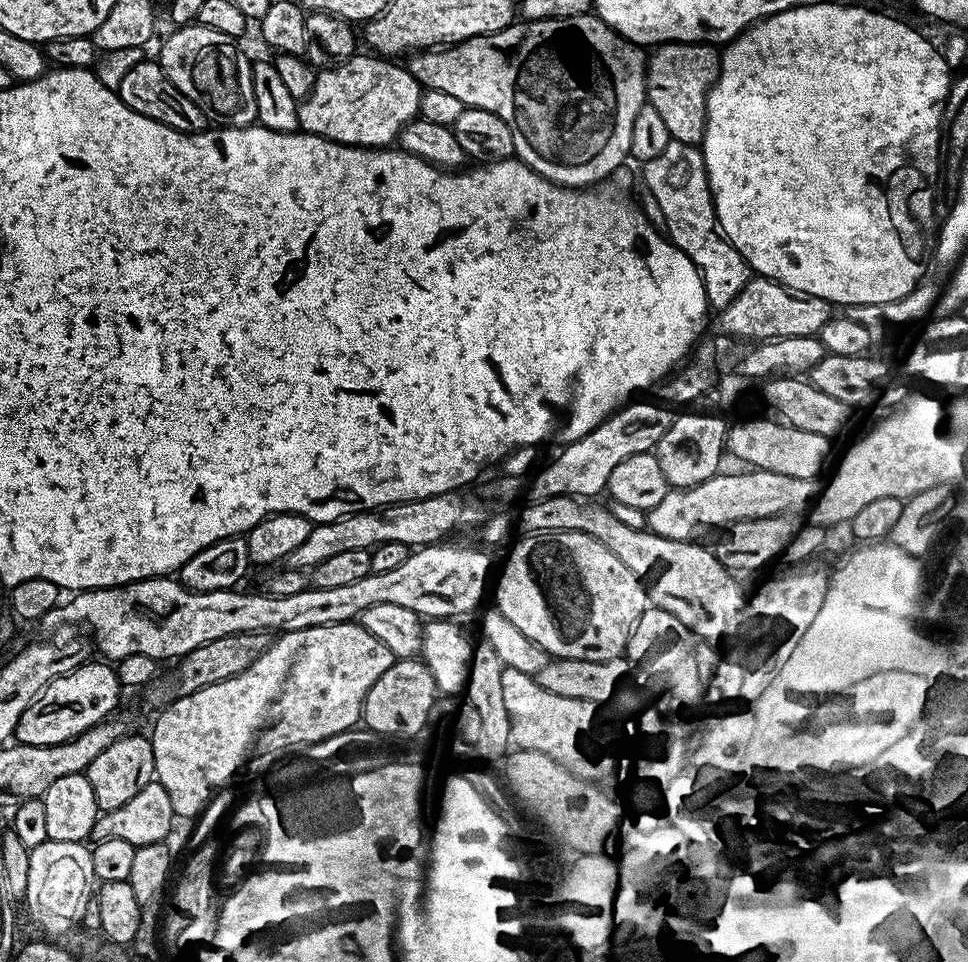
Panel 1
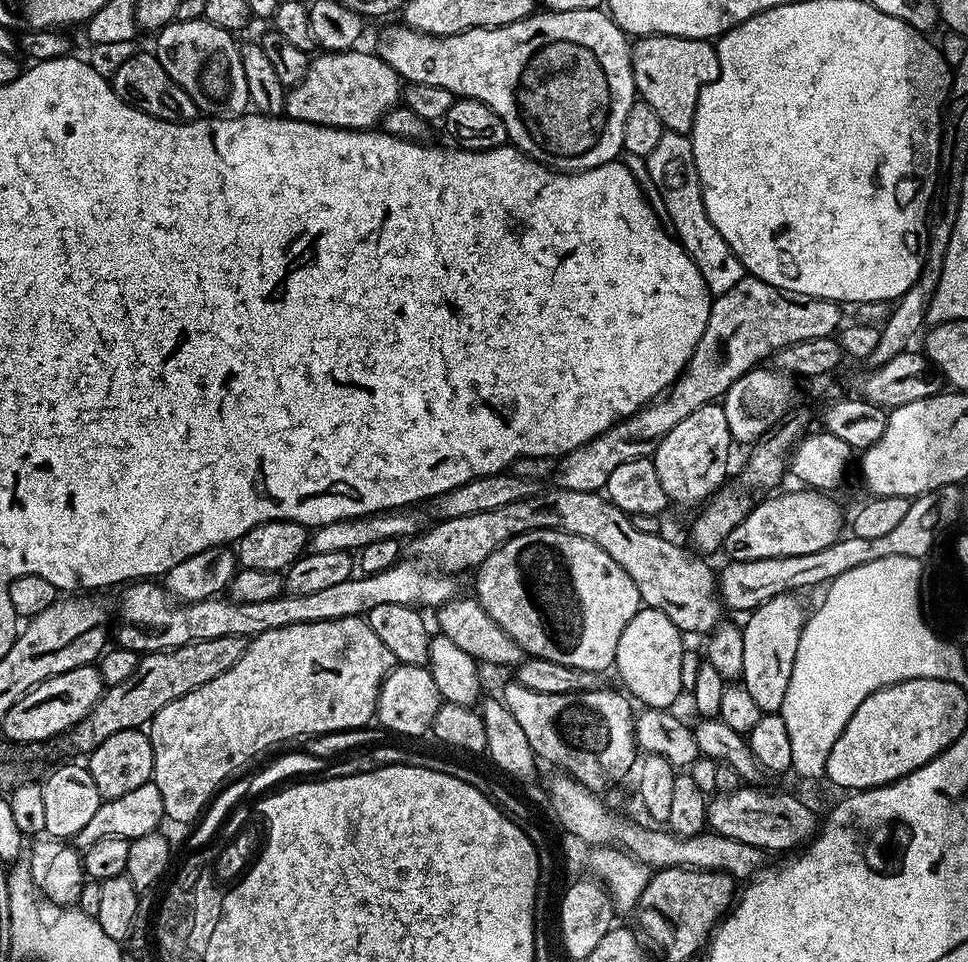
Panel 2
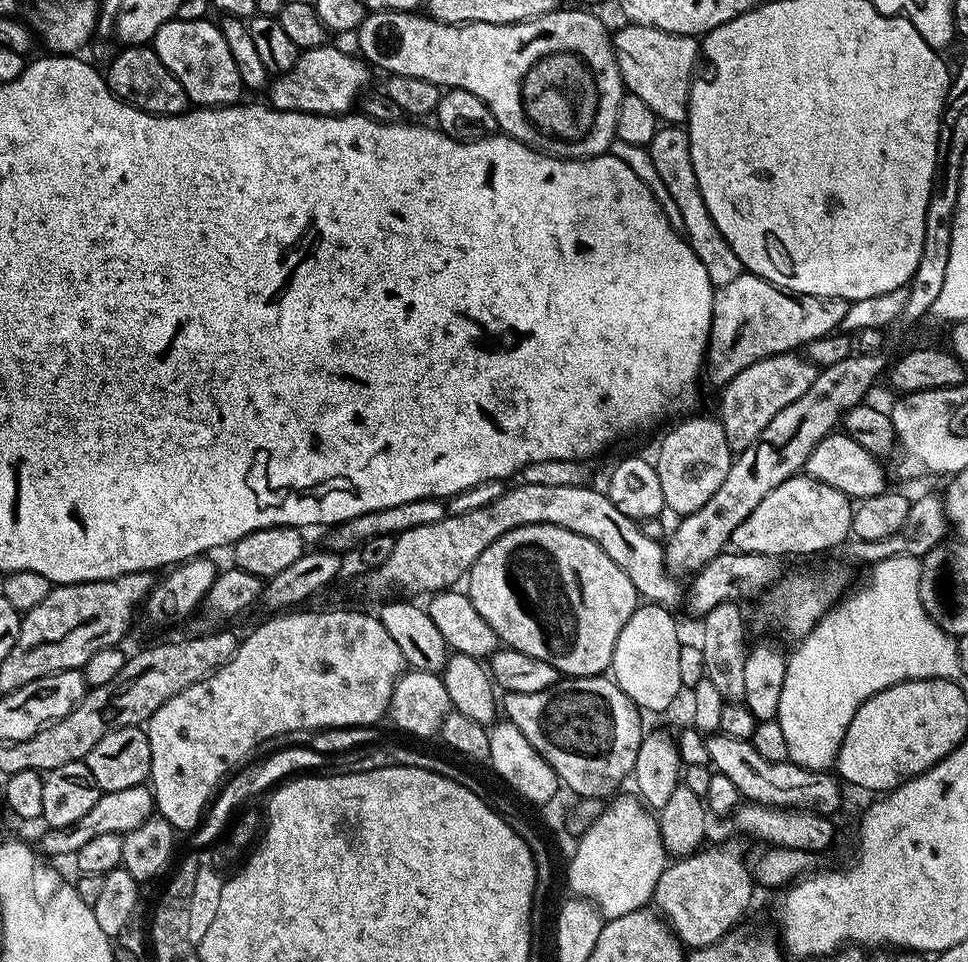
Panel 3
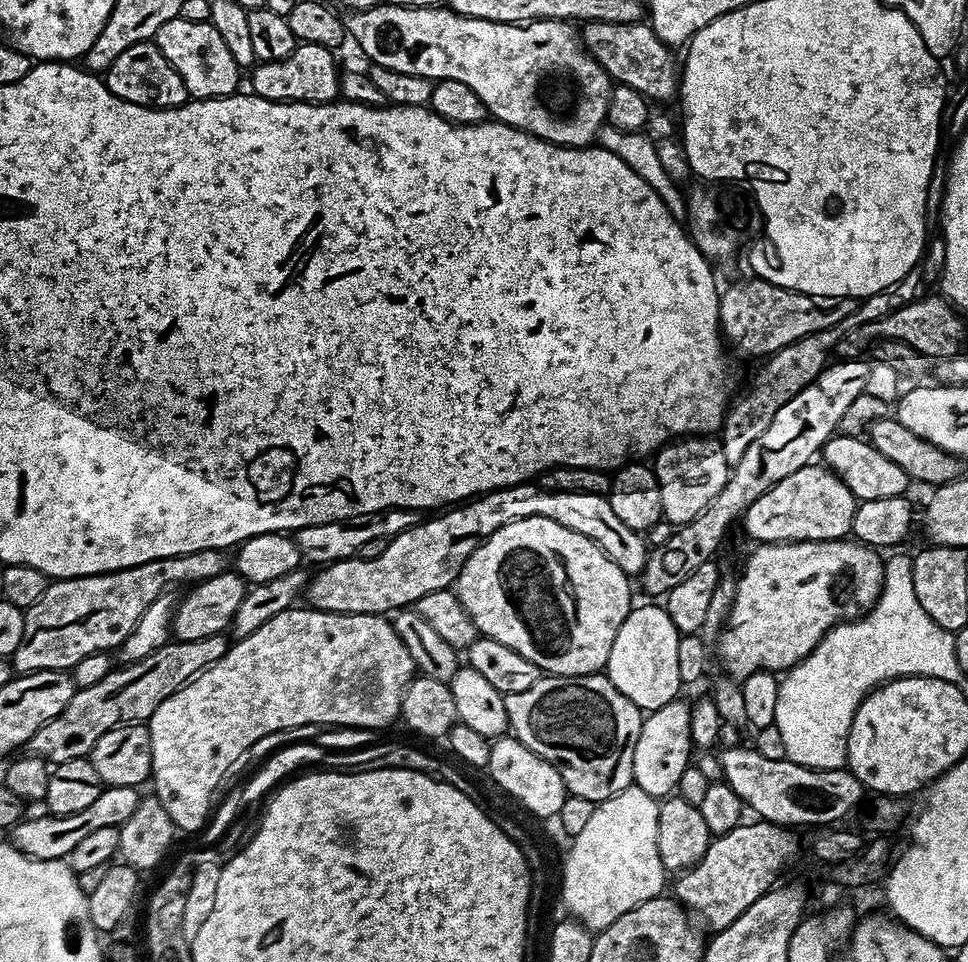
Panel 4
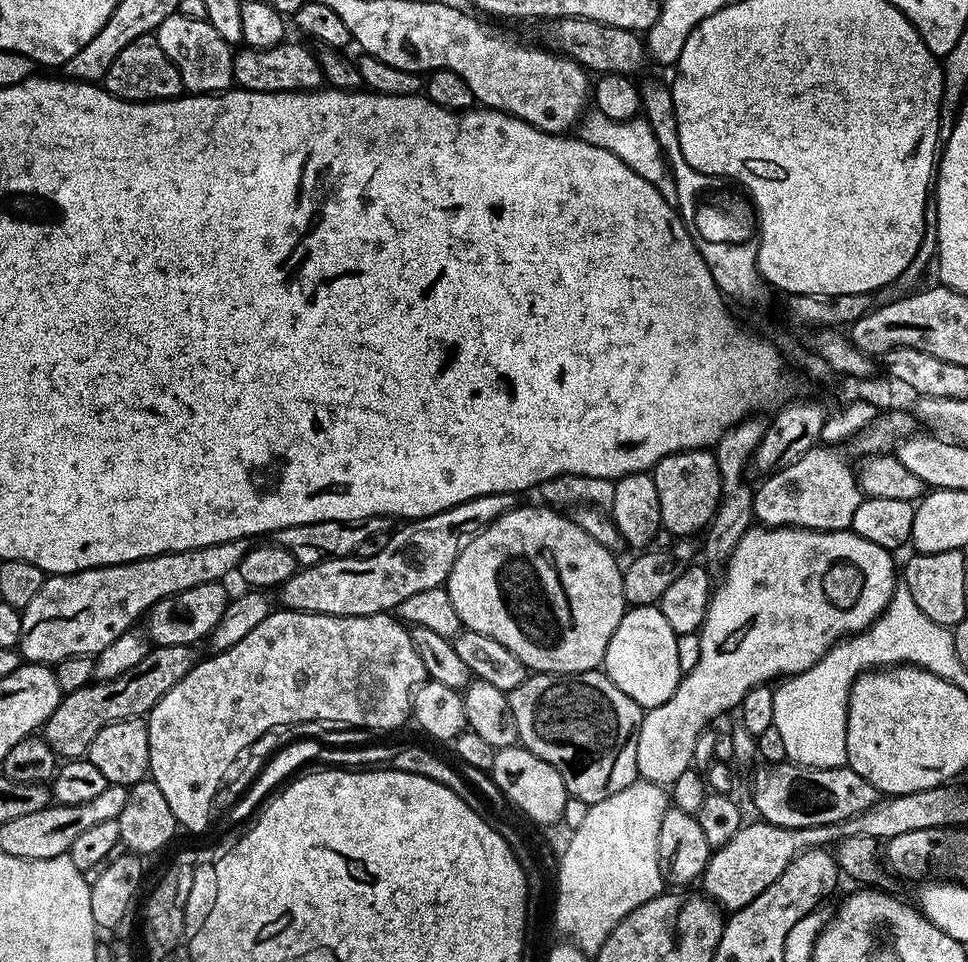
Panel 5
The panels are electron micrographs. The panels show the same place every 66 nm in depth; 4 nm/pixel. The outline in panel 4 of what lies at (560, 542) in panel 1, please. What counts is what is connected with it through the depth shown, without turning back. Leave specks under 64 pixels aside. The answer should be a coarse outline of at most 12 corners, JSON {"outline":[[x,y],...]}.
{"outline":[[551,518],[503,524],[454,591],[549,676],[607,669],[630,577]]}

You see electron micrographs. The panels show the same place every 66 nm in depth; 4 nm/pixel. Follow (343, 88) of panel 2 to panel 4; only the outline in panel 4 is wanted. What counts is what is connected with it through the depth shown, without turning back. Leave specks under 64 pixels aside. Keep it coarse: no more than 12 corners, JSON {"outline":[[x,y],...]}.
{"outline":[[297,43],[251,69],[251,91],[278,102],[340,96],[333,49]]}

